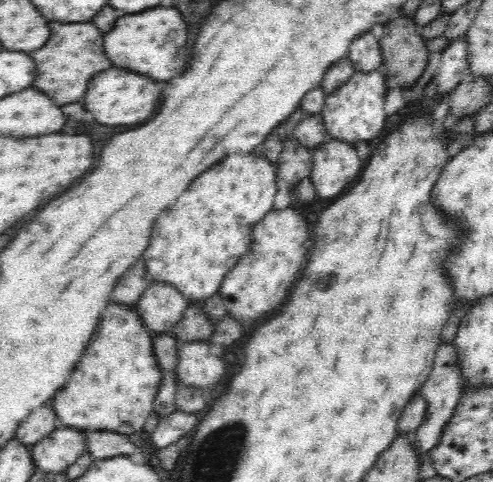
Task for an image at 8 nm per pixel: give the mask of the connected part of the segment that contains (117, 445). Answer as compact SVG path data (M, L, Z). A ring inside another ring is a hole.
M99 430L99 431L86 431L86 447L87 450L92 453L93 460L103 459L103 458L112 458L113 456L118 455L132 455L134 450L136 450L136 443L130 439L130 435L108 430Z

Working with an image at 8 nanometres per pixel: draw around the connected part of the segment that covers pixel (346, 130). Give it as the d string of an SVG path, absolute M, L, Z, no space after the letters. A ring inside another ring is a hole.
M378 68L370 72L355 70L344 84L331 93L326 93L326 102L321 112L328 137L346 140L355 145L359 140L368 141L378 136L386 126L387 114L384 110L386 95L384 69Z

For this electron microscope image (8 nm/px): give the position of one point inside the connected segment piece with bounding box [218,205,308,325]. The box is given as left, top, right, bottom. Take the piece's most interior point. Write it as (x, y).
(259, 282)

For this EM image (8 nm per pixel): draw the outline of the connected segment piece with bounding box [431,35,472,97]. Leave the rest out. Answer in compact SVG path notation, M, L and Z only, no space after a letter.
M466 35L450 40L441 53L442 66L434 73L431 80L438 83L438 93L442 97L444 90L450 92L472 75L469 64L469 43Z

